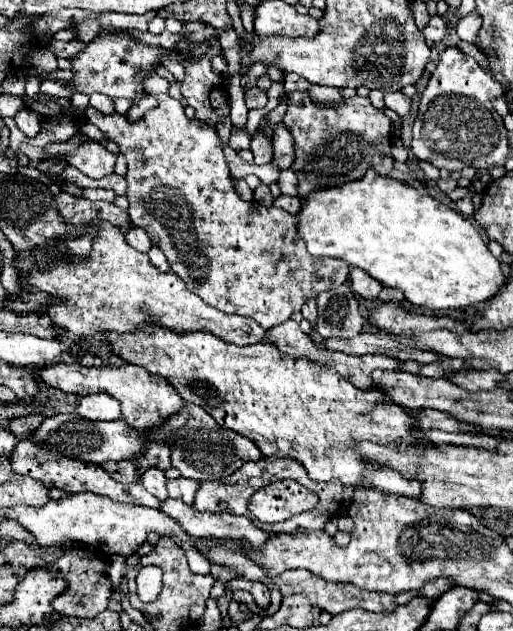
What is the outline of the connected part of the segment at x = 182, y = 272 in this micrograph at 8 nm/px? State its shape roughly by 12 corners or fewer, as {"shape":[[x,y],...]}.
{"shape":[[168,80],[130,124],[130,220],[206,304],[286,322],[350,268],[314,258],[296,216],[244,202],[222,142]]}

